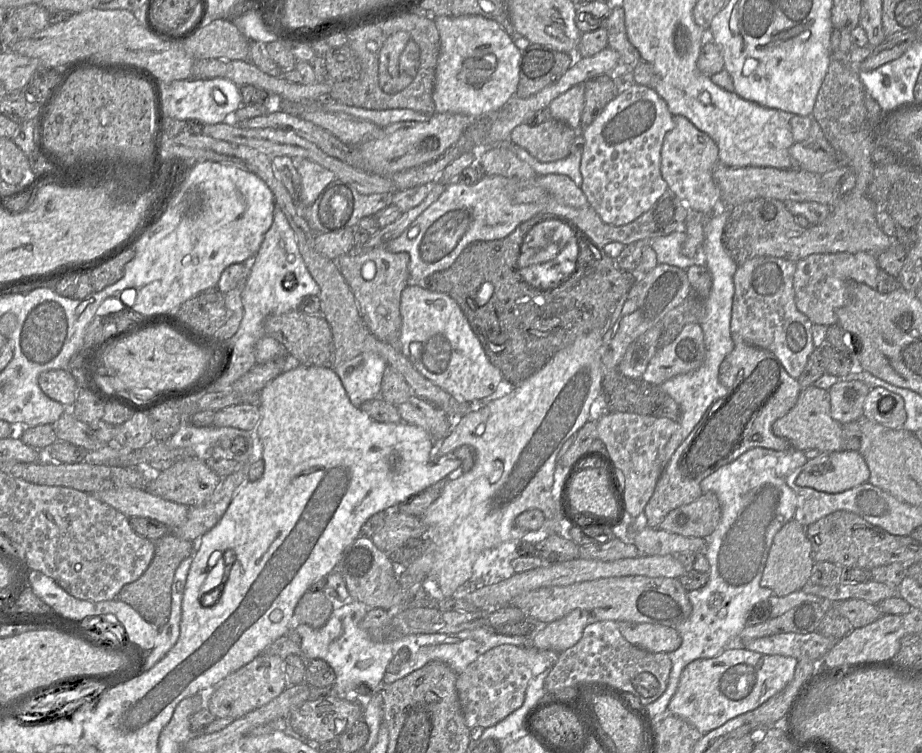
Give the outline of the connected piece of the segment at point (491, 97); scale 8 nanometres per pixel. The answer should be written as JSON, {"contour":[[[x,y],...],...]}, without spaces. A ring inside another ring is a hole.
{"contour":[[[480,15],[433,17],[440,36],[440,53],[435,72],[433,101],[436,113],[463,114],[472,119],[500,110],[517,93],[521,50],[496,21]]]}

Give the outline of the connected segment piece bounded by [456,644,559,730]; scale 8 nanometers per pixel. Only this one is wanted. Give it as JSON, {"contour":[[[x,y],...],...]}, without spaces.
{"contour":[[[512,644],[496,646],[480,655],[456,679],[456,690],[466,725],[471,730],[484,730],[519,709],[530,681],[542,672],[550,671],[558,658],[559,653],[553,650]]]}

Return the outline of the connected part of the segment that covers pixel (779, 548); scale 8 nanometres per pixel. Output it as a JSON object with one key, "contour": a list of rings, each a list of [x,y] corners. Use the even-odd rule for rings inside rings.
{"contour":[[[792,519],[784,524],[773,538],[761,585],[771,589],[775,595],[786,596],[802,589],[809,582],[814,563],[812,544],[806,529],[796,519]]]}

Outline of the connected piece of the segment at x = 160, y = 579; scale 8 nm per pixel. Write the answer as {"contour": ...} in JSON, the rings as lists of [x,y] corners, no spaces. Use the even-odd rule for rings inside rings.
{"contour":[[[173,531],[155,542],[155,552],[146,571],[134,582],[125,584],[116,599],[130,605],[159,632],[168,622],[171,613],[172,584],[179,564],[193,552],[194,543],[184,540]]]}

